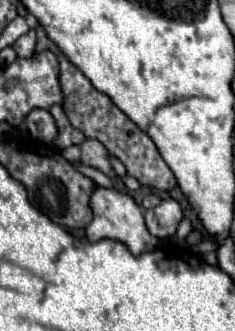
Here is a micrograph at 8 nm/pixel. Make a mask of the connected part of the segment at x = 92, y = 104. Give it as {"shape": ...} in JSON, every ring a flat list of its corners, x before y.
{"shape":[[38,25,36,27,36,53,40,53,42,49,50,49,52,53,56,53,58,61,60,61,60,87,62,87,62,95,64,95,64,101,62,101,62,109,64,113,68,115,68,121,84,133,84,137,88,139,98,139,106,149,108,153,116,155,128,175,132,175,134,179,140,181,140,185,144,187,152,187,152,189,158,189,158,191,170,191,176,187,176,177,174,173,168,169,168,165,164,163,164,159,160,157,154,141,142,131,138,129,112,101,108,95,96,91,92,87,92,83,84,77,82,71,78,71,68,59,66,55,48,39,48,35,44,33,44,29]]}

